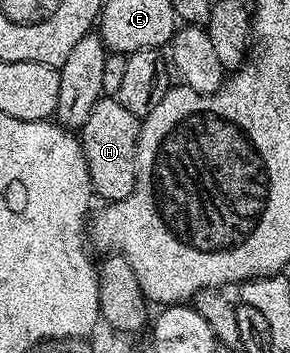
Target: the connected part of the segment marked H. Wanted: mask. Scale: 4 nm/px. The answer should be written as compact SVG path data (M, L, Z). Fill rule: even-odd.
M102 97L95 109L91 111L91 117L87 119L84 126L79 129L79 142L81 152L87 165L89 174L89 186L94 196L102 195L102 200L112 201L122 199L131 194L135 189L137 180L137 142L141 132L141 119L135 113L123 109L123 105L116 97Z

